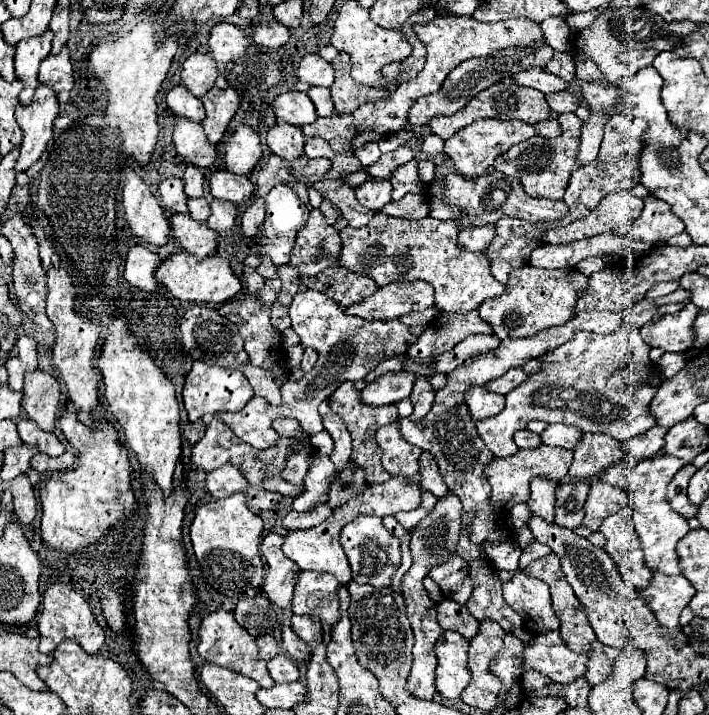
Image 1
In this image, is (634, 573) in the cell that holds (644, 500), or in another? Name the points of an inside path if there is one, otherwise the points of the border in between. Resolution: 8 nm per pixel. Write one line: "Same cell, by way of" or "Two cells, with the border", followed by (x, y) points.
Two cells, with the border (631, 503), (633, 508), (632, 520), (636, 534), (639, 534), (641, 549), (644, 553), (644, 562), (652, 574)

